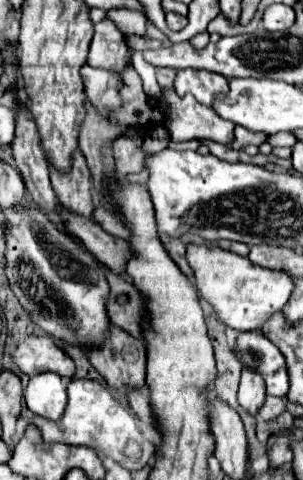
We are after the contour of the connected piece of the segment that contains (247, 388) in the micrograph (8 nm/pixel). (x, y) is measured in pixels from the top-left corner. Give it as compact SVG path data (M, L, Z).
M249 366L243 368L237 400L249 414L255 416L259 412L259 408L265 400L265 380L261 378L261 374L257 370L253 370Z

